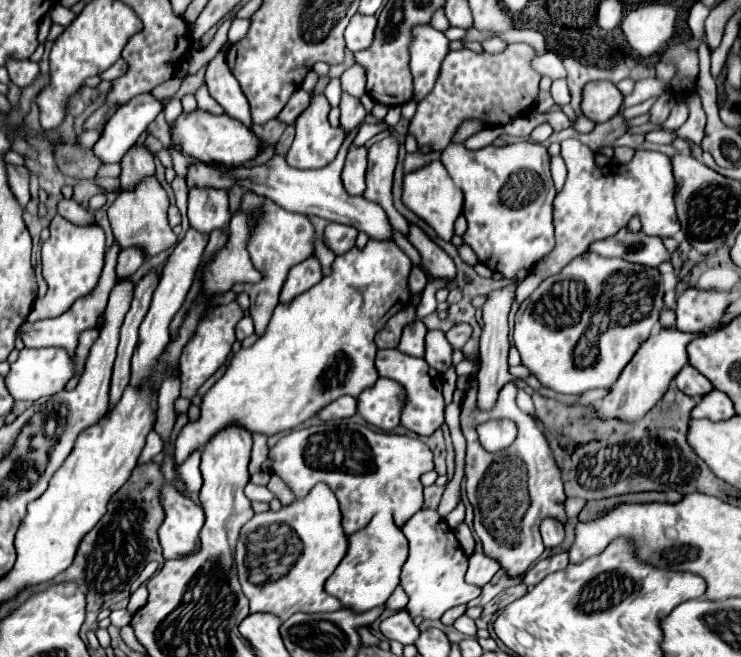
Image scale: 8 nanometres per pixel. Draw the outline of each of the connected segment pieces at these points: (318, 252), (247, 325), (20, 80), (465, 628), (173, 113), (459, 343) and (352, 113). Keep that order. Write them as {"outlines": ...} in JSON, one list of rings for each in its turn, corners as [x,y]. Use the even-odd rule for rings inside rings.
{"outlines":[[[[320,239],[315,240],[314,255],[318,258],[321,266],[325,270],[330,270],[331,265],[335,259],[335,254],[326,248]]],[[[246,312],[246,316],[238,322],[238,326],[236,326],[236,338],[238,340],[244,340],[244,338],[248,338],[250,334],[254,332],[254,322],[250,320],[250,314]]],[[[8,58],[6,60],[6,70],[10,74],[12,84],[24,88],[24,86],[32,84],[32,80],[36,78],[38,64],[32,62],[32,60],[14,60],[14,58]]],[[[462,614],[462,616],[454,622],[454,628],[460,630],[462,634],[466,634],[466,636],[474,636],[474,634],[476,634],[476,624],[474,624],[474,620],[468,618],[466,614]]],[[[171,99],[166,108],[164,108],[165,120],[168,122],[168,126],[174,126],[178,116],[182,114],[182,103],[178,99]]],[[[458,324],[458,326],[454,326],[452,330],[446,332],[448,342],[450,342],[456,350],[460,350],[470,336],[472,336],[472,326],[470,326],[470,324]]],[[[342,92],[342,100],[340,100],[340,126],[350,132],[354,126],[362,124],[366,116],[366,110],[360,102],[360,98],[350,96],[348,92]]]]}

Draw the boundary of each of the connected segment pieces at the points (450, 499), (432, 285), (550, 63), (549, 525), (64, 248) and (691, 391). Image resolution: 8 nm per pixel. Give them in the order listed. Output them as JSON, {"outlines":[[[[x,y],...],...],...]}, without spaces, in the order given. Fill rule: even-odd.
{"outlines":[[[[454,444],[456,446],[456,474],[454,474],[454,478],[446,484],[446,492],[444,492],[444,496],[442,496],[442,502],[440,502],[440,506],[438,506],[438,512],[440,512],[440,516],[444,518],[446,514],[450,514],[456,506],[458,506],[458,502],[460,502],[460,482],[462,482],[462,478],[464,478],[464,456],[462,456],[462,444]]],[[[439,278],[433,282],[428,282],[424,289],[420,304],[416,308],[416,318],[421,320],[436,311],[437,301],[435,294],[438,290],[447,288],[452,280],[449,278]]],[[[548,52],[544,56],[534,56],[532,68],[536,72],[544,74],[544,76],[550,76],[550,78],[564,78],[566,76],[562,60],[556,54],[552,54],[552,52]]],[[[546,518],[540,524],[540,534],[542,534],[544,546],[550,550],[550,548],[556,548],[556,546],[562,544],[562,540],[564,540],[564,526],[558,520]]],[[[60,214],[50,222],[50,238],[42,244],[42,276],[48,284],[44,298],[36,300],[28,314],[28,322],[40,322],[64,314],[78,298],[92,294],[104,268],[106,240],[100,226],[74,226]]],[[[686,364],[680,372],[678,372],[678,376],[674,378],[674,384],[682,390],[682,392],[686,392],[688,396],[692,396],[692,398],[702,398],[702,396],[706,396],[706,392],[712,392],[714,390],[714,386],[710,384],[710,380],[708,378],[704,378],[698,370],[694,370],[690,364]]]]}

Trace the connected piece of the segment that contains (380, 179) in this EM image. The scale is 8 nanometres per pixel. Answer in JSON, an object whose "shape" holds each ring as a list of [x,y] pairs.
{"shape":[[[392,136],[376,142],[368,150],[368,172],[366,172],[364,198],[380,204],[390,216],[390,224],[408,238],[410,222],[404,216],[400,216],[396,208],[392,206],[392,174],[396,168],[396,158],[398,158],[398,142]]]}

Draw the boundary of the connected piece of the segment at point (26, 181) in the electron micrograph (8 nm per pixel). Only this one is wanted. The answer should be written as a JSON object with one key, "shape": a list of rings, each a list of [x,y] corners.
{"shape":[[[8,164],[8,184],[22,208],[30,202],[30,172],[20,166]]]}

